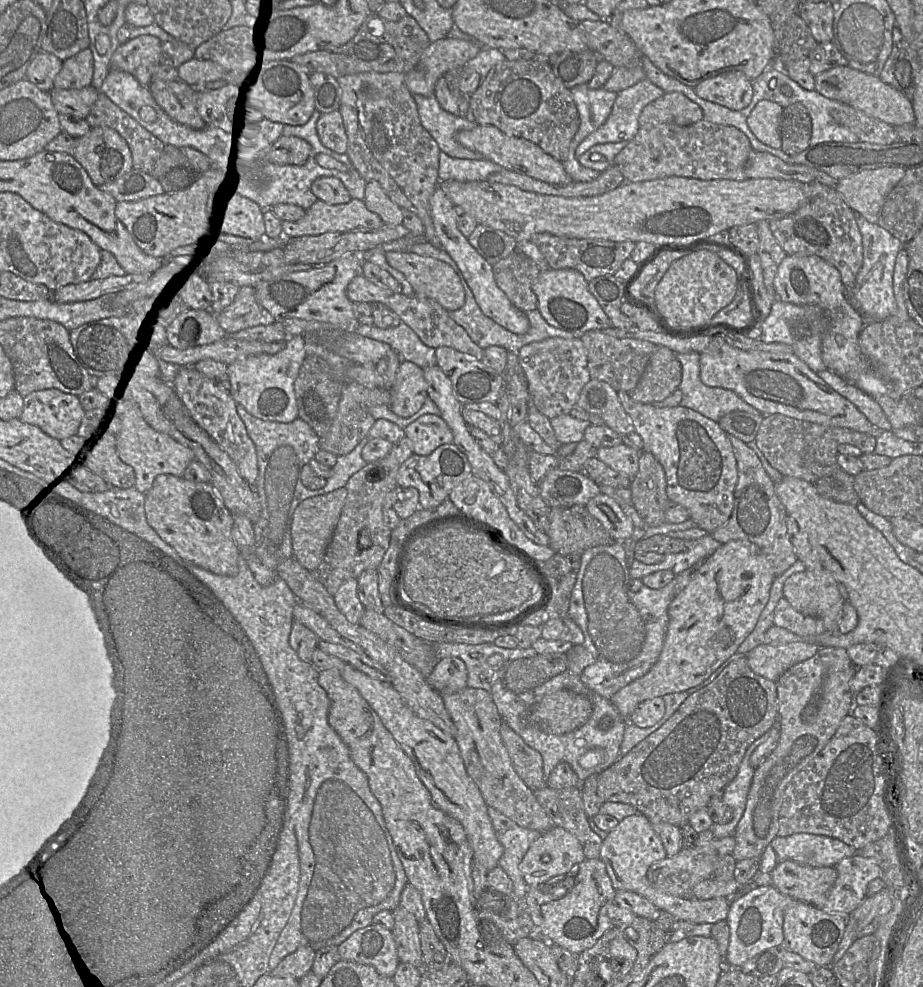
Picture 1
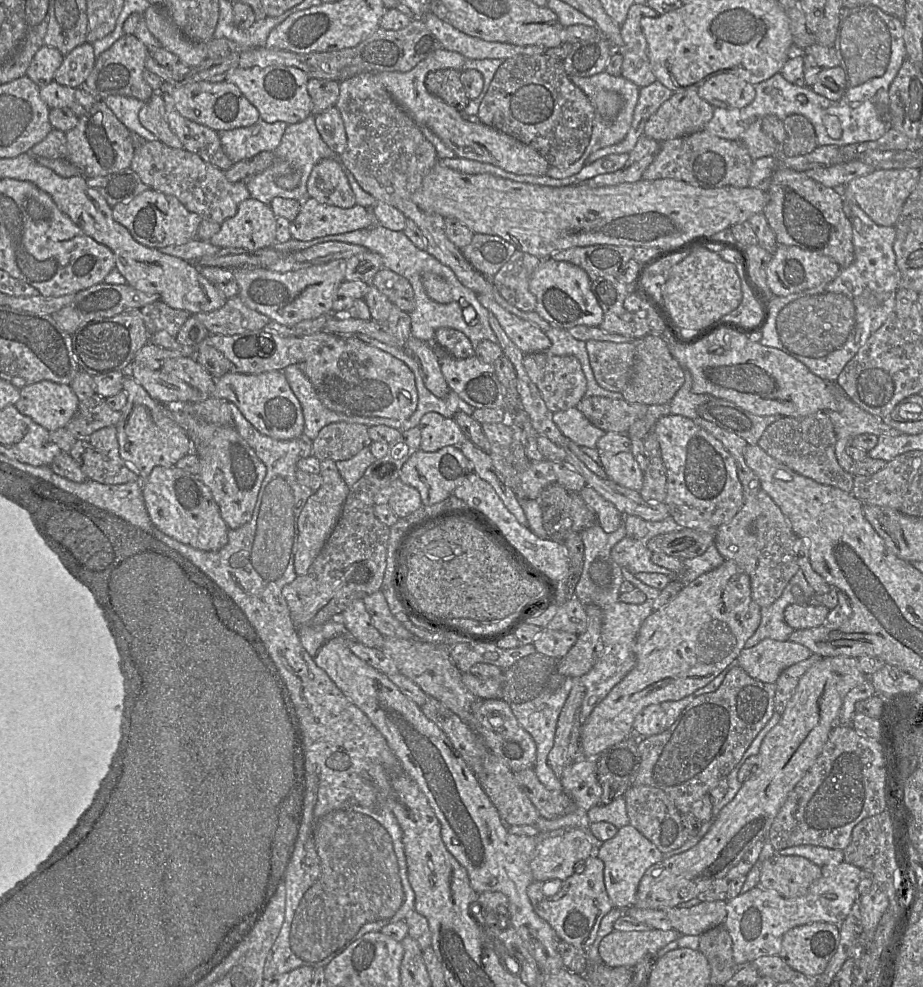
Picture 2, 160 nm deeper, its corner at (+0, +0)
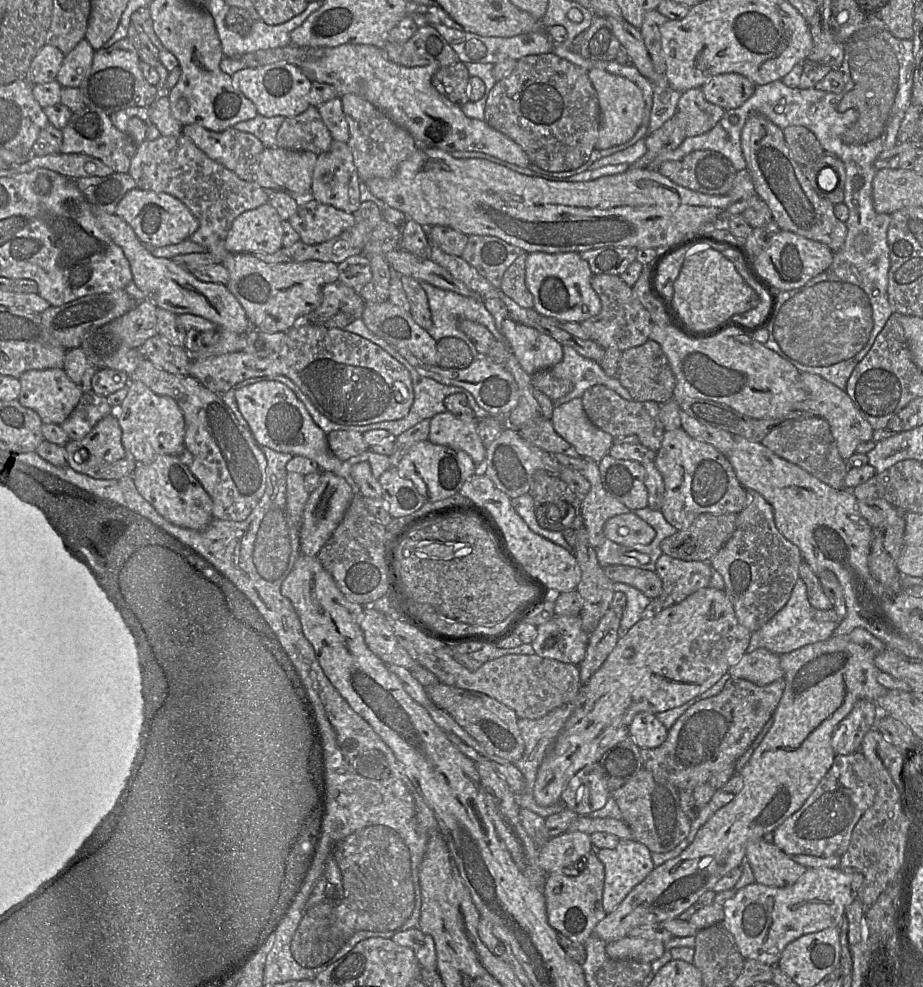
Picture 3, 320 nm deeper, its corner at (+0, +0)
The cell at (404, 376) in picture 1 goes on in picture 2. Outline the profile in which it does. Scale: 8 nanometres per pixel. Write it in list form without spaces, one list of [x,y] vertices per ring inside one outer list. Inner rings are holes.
[[[341,335],[333,345],[322,348],[301,364],[321,402],[346,416],[409,418],[417,407],[418,394],[410,368],[401,360],[352,335]]]

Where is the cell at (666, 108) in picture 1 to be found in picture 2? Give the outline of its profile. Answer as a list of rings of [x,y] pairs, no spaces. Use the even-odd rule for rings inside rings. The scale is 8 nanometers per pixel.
[[[697,87],[675,92],[648,119],[644,135],[660,143],[704,130],[714,107],[700,98]]]

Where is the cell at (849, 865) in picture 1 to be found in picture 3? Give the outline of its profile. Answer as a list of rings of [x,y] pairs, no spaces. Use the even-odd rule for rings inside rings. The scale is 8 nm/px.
[[[839,867],[807,868],[803,875],[787,887],[769,887],[756,882],[736,892],[723,906],[723,924],[733,935],[744,959],[757,960],[767,965],[776,965],[785,947],[802,935],[819,932],[829,927],[839,927],[846,907],[855,898],[851,877]]]

